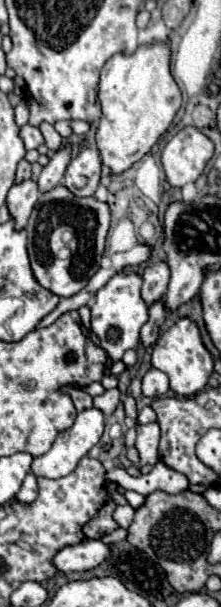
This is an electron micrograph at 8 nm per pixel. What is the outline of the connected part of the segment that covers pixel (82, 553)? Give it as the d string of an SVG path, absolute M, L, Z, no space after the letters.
M84 541L82 545L64 547L56 557L54 565L58 571L90 571L100 567L112 553L112 543L104 541Z

